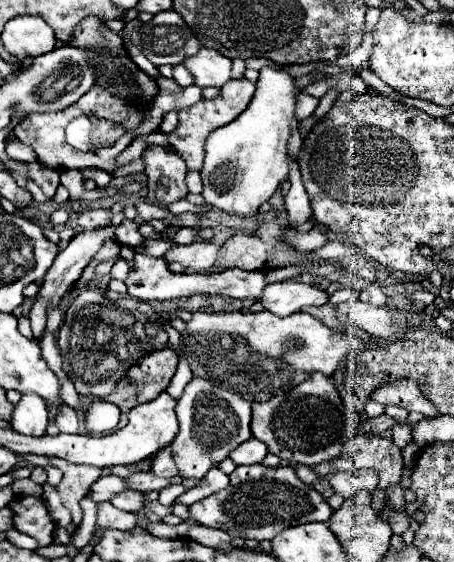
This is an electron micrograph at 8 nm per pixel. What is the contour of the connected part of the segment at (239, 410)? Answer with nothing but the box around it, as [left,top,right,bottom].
[172,378,252,478]

